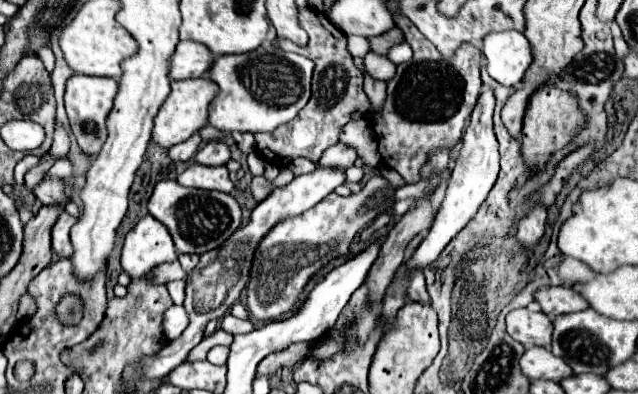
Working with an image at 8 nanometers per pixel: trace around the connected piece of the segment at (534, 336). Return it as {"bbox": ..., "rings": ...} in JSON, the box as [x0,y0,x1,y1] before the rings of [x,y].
{"bbox":[506,301,552,347],"rings":[[[536,301],[531,302],[525,308],[527,309],[514,309],[506,315],[508,333],[524,347],[534,347],[534,345],[550,347],[550,335],[552,335],[550,317],[542,313]]]}

